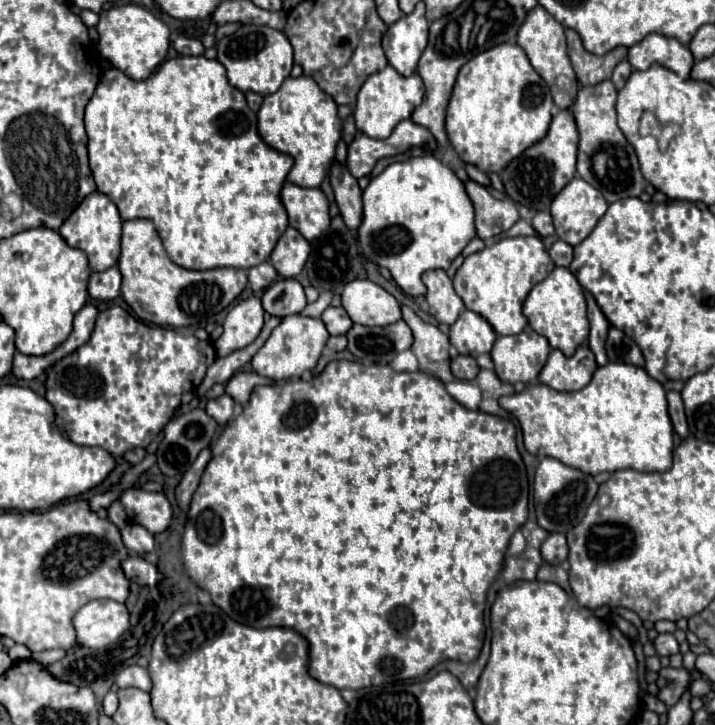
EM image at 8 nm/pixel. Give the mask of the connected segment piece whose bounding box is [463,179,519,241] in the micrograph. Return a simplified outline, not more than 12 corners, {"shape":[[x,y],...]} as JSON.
{"shape":[[463,185],[475,209],[479,239],[505,235],[517,207],[503,191]]}

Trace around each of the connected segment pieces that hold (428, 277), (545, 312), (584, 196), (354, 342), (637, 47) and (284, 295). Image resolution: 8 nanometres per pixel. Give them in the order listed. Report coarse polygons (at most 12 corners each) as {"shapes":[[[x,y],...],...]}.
{"shapes":[[[443,269],[423,273],[429,313],[453,325],[465,311]],[[555,267],[523,303],[531,329],[571,357],[589,335],[577,277]],[[573,177],[551,203],[555,233],[579,245],[605,197]],[[405,321],[353,325],[347,349],[363,365],[387,365],[413,343]],[[659,33],[629,47],[633,69],[657,63],[681,79],[695,63],[687,45]],[[277,279],[261,293],[273,317],[301,313],[307,305],[297,279]]]}

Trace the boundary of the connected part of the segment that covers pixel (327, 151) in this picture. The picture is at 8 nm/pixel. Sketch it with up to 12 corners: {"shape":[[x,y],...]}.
{"shape":[[287,77],[257,113],[293,157],[287,181],[319,187],[341,137],[337,103]]}

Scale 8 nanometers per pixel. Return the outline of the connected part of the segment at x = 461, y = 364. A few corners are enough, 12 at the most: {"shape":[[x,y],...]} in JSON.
{"shape":[[473,357],[451,359],[451,373],[459,381],[471,381],[479,373]]}

